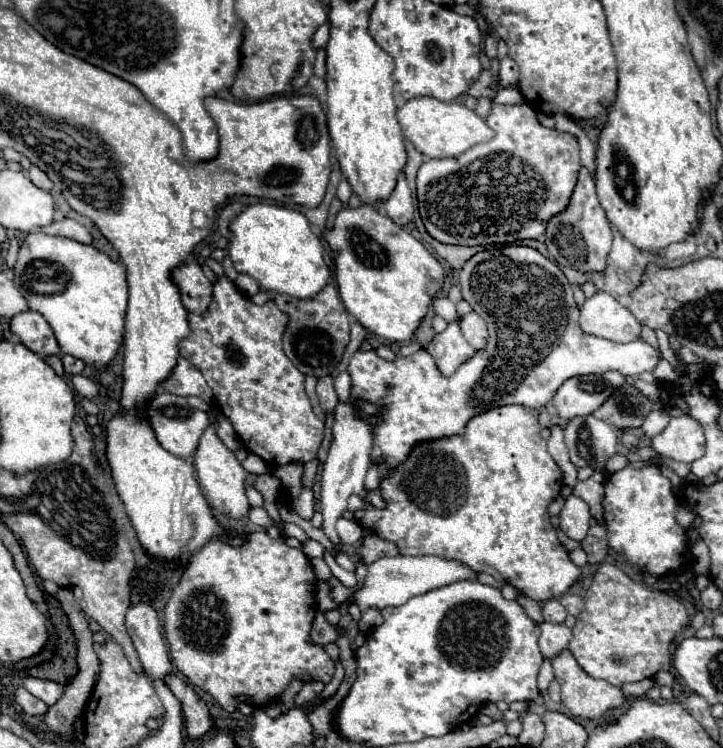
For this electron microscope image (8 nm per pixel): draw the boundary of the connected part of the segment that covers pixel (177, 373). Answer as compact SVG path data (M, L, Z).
M183 357L177 359L177 365L173 367L171 375L165 381L161 381L161 389L181 395L181 397L197 395L197 397L205 399L207 403L213 403L213 391L207 385L207 381L203 379L201 371Z

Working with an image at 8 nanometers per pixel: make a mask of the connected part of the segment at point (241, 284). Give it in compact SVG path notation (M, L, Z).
M239 275L239 277L235 279L235 283L237 283L237 287L239 287L245 295L255 295L255 293L259 291L259 285L257 285L249 275Z

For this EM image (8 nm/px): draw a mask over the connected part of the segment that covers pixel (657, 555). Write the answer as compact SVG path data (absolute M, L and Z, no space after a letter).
M655 465L633 469L625 467L611 473L605 481L605 521L609 547L625 555L633 565L649 575L665 575L675 571L689 557L685 531L677 525L677 497L671 491L671 481L659 473Z

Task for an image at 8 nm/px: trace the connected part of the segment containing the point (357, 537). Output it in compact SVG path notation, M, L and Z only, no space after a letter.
M343 517L337 521L337 533L339 533L341 541L347 545L353 545L353 543L361 541L361 537L363 537L363 529L359 527L359 523L353 519L351 521L343 519Z

